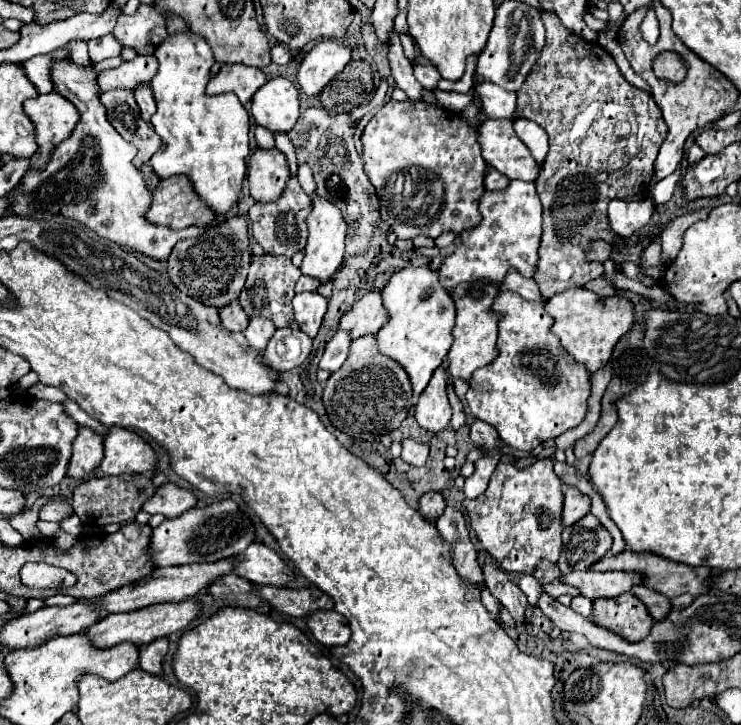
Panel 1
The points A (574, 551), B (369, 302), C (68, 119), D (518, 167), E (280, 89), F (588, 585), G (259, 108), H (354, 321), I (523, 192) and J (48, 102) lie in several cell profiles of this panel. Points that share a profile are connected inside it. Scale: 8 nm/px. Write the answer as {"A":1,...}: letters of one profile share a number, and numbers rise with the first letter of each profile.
{"A":1,"B":2,"C":3,"D":4,"E":5,"F":6,"G":5,"H":2,"I":7,"J":3}

